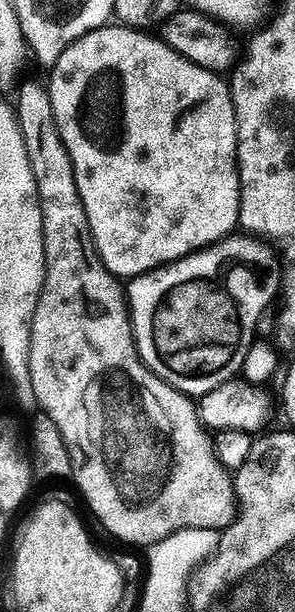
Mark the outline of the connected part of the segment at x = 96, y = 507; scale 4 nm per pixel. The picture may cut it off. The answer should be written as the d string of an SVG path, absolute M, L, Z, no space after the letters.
M36 81L23 85L18 89L20 101L29 105L29 115L40 124L40 134L36 137L40 144L38 184L44 211L45 248L51 254L36 314L32 317L32 346L28 356L36 405L58 423L58 431L62 431L65 441L81 457L74 482L89 509L110 534L128 545L150 547L179 529L223 531L238 512L238 489L233 474L220 461L217 442L200 420L197 402L167 376L159 377L140 358L141 346L134 332L125 286L121 278L106 268L92 239L72 157L52 122L54 108L48 102L47 88Z

